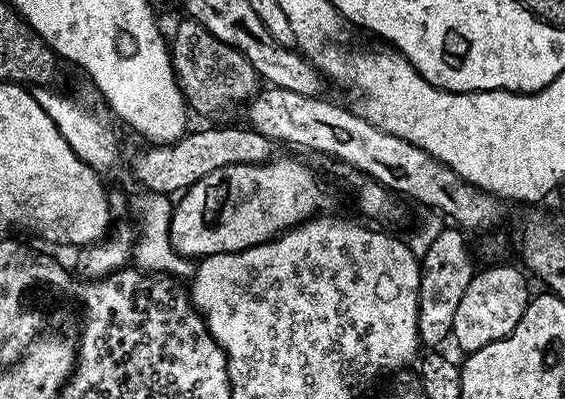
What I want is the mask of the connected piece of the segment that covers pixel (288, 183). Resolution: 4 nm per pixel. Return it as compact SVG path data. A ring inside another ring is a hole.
M278 158L252 165L228 165L216 173L208 173L208 177L186 188L179 198L183 199L177 200L171 217L170 239L179 255L205 257L223 255L225 251L243 251L257 243L267 243L291 227L315 218L326 203L326 191L321 181L314 176L308 164L298 159Z

